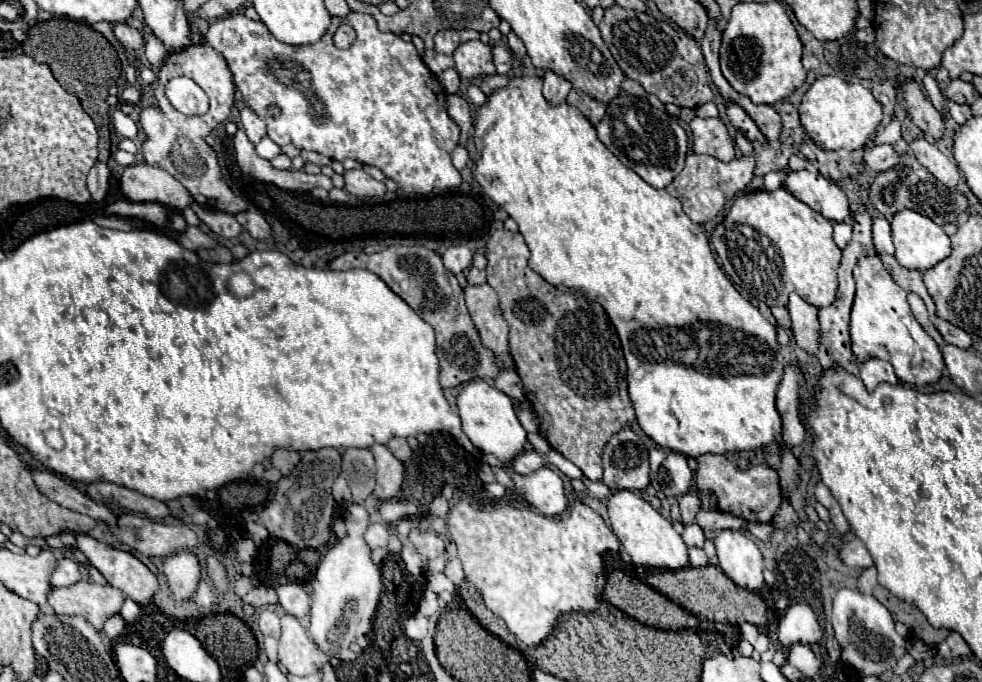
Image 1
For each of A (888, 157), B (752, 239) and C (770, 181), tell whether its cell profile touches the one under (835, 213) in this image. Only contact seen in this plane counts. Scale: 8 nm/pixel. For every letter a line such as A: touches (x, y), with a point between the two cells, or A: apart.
A: apart
B: touches (807, 205)
C: touches (785, 177)

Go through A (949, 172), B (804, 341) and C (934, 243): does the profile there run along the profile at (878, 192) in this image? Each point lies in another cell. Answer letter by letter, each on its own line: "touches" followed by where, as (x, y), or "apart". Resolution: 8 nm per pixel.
A: touches (932, 174)
B: apart
C: touches (918, 212)

